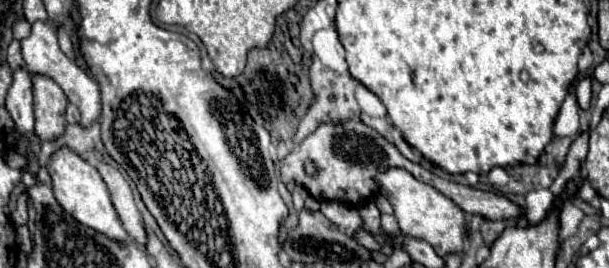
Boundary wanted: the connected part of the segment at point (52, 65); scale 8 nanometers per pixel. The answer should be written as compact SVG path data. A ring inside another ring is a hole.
M35 22L31 26L31 36L29 38L23 38L21 40L21 50L23 50L23 60L25 60L25 66L27 70L33 74L45 74L49 76L51 80L55 80L61 90L65 92L65 96L69 98L71 104L75 104L81 112L81 120L79 124L83 128L89 128L91 124L95 124L101 116L101 94L99 94L99 86L97 82L85 72L81 70L71 58L67 58L61 50L59 50L59 44L57 44L57 34L55 30L45 24L45 22Z

